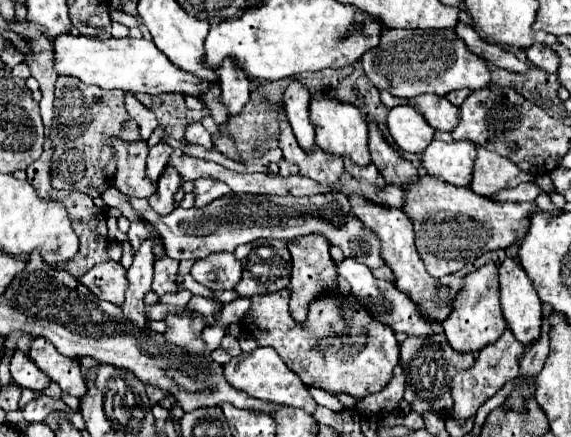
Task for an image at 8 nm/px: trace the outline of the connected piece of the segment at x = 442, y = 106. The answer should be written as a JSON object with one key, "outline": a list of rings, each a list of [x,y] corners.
{"outline":[[[383,92],[381,100],[387,108],[399,106],[399,104],[413,106],[417,112],[423,114],[427,124],[433,126],[435,130],[451,132],[459,124],[459,108],[453,106],[445,96],[421,94],[421,96],[415,96],[415,98],[409,98],[409,100],[401,100],[401,98],[395,98],[395,96]]]}

